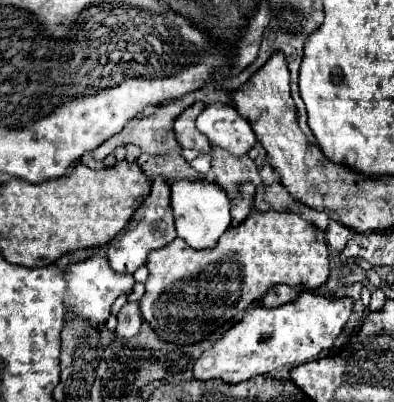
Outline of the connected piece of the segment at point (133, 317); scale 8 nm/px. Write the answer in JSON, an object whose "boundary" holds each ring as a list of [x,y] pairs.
{"boundary":[[[126,302],[122,310],[118,312],[118,326],[116,336],[118,338],[132,338],[142,326],[142,314],[138,310],[138,302]]]}

